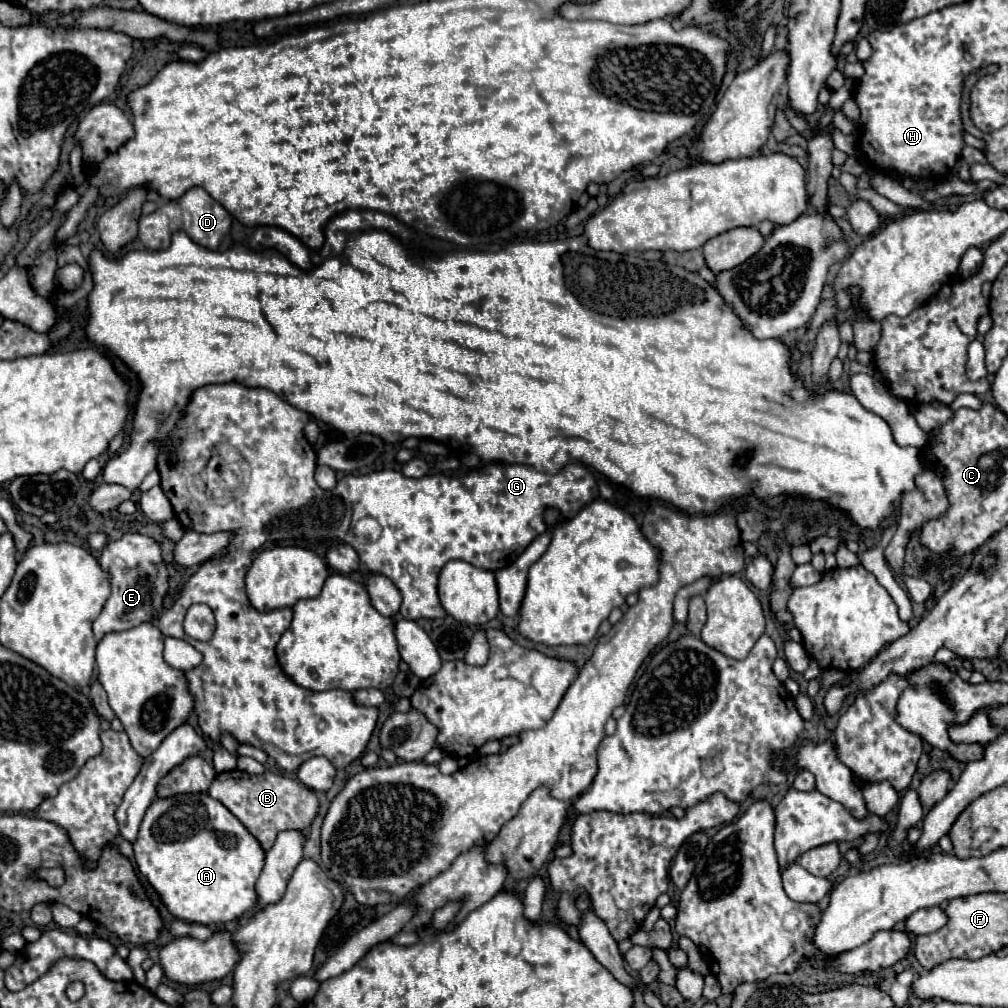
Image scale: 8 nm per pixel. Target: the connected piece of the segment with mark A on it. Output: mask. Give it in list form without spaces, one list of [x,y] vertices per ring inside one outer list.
[[[181,794],[153,802],[133,848],[139,872],[181,920],[221,926],[257,906],[255,884],[265,862],[263,846],[209,794]]]

